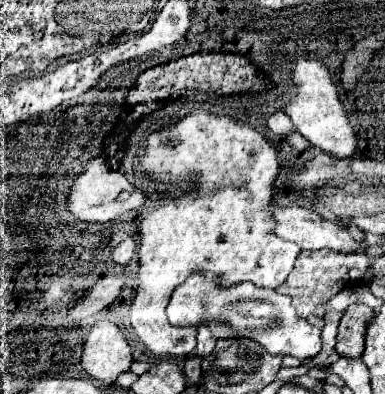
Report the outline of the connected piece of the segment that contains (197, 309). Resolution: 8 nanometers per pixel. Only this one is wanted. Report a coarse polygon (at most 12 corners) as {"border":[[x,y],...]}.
{"border":[[192,272],[174,288],[172,326],[250,338],[300,360],[320,328],[288,296]]}

